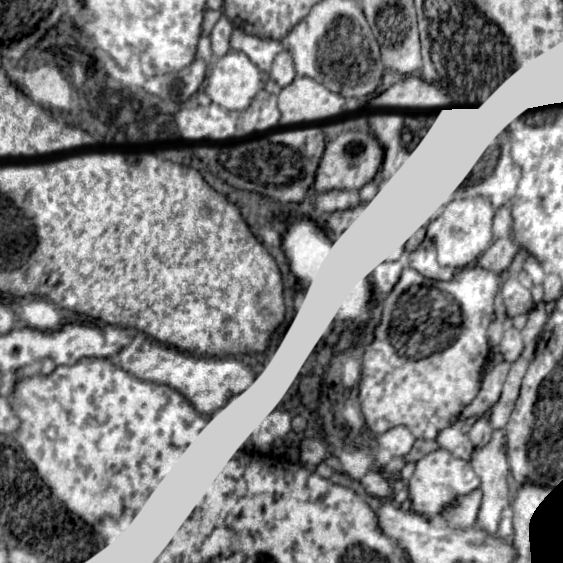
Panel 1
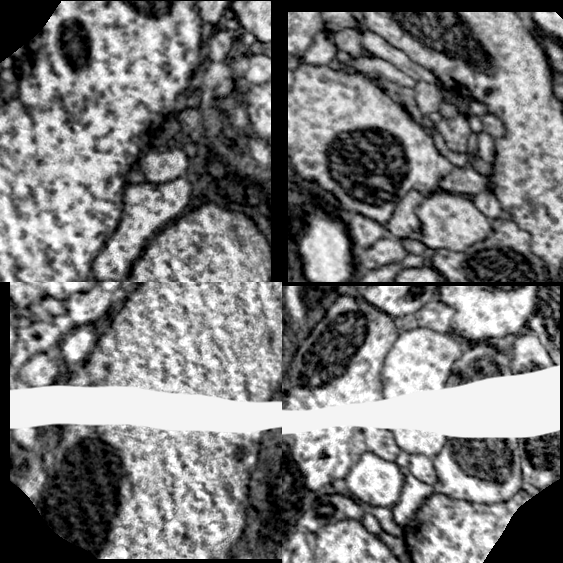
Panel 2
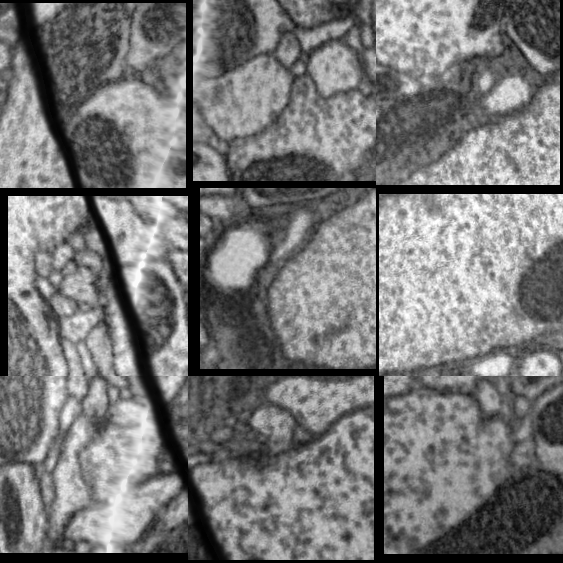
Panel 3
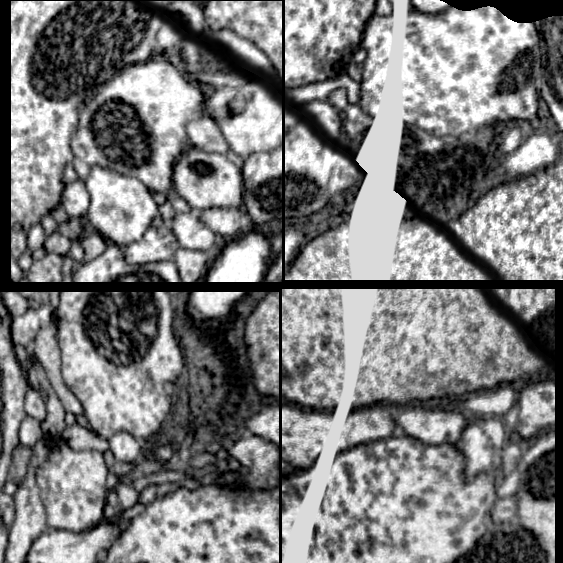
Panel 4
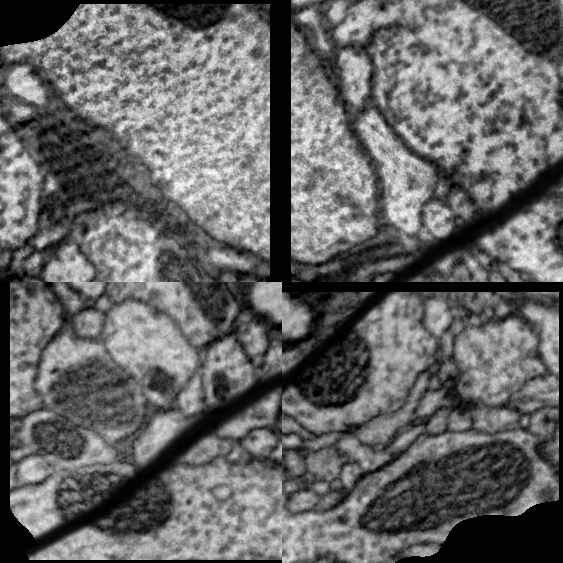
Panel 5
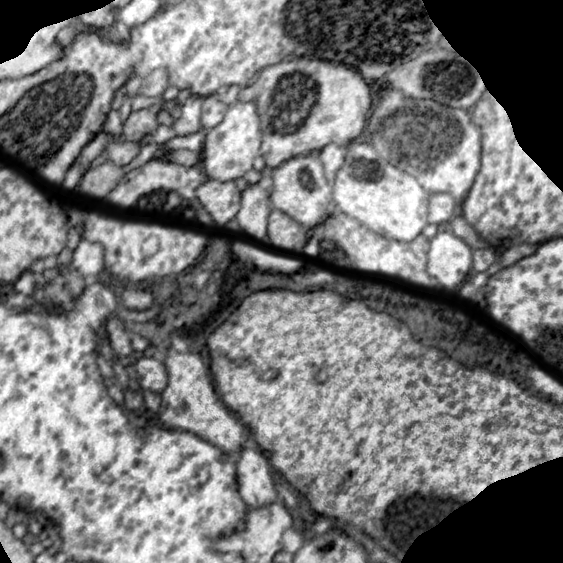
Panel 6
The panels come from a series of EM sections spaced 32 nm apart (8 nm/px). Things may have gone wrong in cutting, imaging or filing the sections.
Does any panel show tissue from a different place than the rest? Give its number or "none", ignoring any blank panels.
none

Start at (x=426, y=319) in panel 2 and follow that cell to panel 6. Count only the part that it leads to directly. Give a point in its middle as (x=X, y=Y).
(x=332, y=157)

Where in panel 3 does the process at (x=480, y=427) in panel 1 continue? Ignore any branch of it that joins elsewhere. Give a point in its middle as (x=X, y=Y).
(x=95, y=403)

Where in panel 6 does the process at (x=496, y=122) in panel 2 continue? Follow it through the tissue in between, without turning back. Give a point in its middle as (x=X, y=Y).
(x=157, y=82)

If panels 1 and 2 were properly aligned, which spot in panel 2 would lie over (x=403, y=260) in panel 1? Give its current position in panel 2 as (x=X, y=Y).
(x=388, y=233)

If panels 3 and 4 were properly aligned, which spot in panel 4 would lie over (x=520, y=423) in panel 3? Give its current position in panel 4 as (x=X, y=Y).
(x=509, y=474)

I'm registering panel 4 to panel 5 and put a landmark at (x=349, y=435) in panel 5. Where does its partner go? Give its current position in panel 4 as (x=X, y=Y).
(x=52, y=316)

